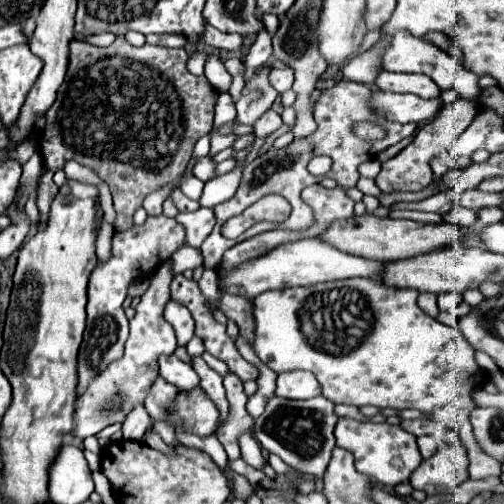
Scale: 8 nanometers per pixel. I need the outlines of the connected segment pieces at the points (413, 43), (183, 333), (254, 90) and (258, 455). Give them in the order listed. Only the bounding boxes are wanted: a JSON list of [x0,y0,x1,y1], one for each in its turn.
[[382,31,480,99],[164,301,194,345],[220,67,278,135],[238,429,264,469]]

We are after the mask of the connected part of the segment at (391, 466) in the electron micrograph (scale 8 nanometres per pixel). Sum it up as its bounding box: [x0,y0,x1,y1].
[334,417,422,485]

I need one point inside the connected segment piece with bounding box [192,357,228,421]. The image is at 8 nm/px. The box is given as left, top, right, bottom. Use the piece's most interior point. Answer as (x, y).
(210, 381)

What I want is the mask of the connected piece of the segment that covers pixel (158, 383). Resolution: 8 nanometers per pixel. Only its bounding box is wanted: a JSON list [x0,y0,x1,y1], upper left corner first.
[144,377,178,421]

